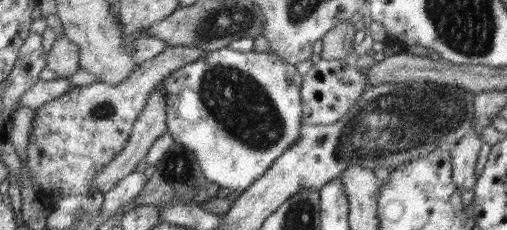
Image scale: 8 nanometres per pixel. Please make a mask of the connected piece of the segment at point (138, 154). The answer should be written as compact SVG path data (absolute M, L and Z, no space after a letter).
M161 82L149 95L144 110L140 112L138 119L134 122L128 141L124 149L116 157L104 166L93 179L93 189L105 194L110 191L123 177L135 172L136 166L145 159L153 141L167 131L166 125L166 100L163 95L163 82Z

